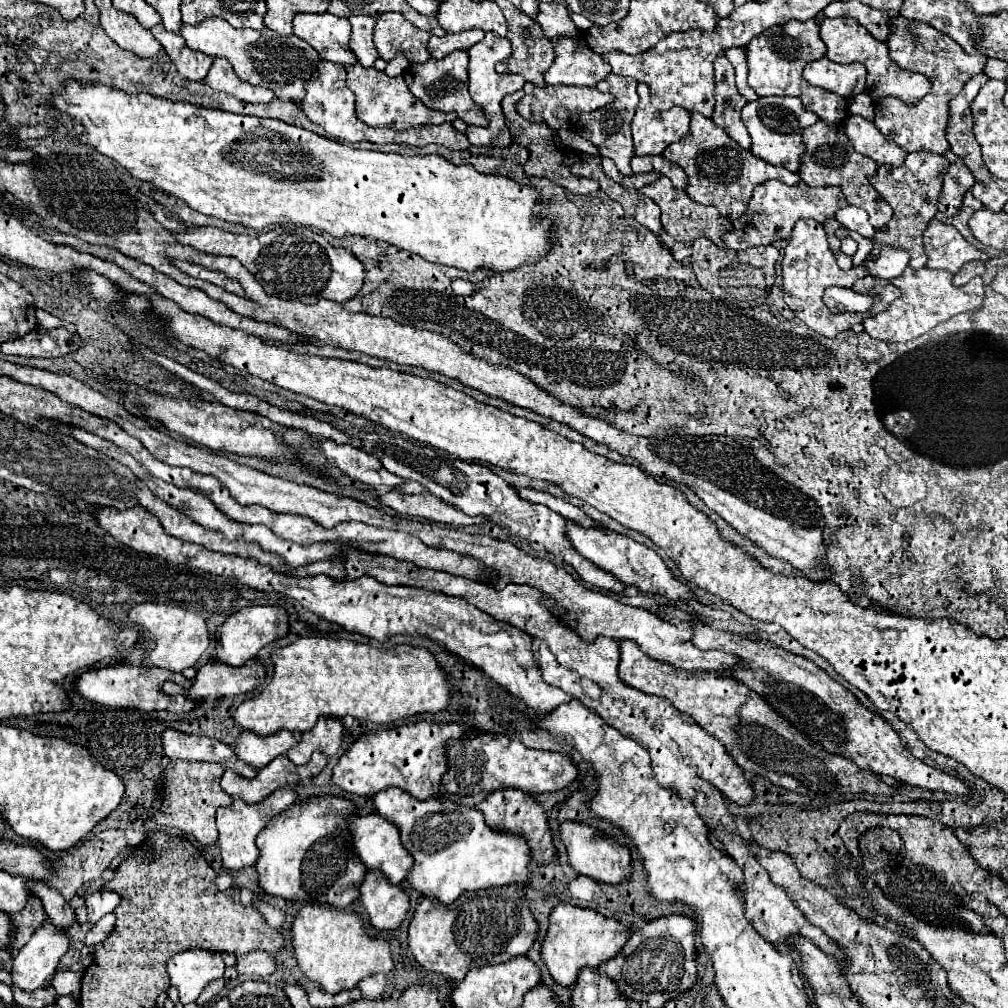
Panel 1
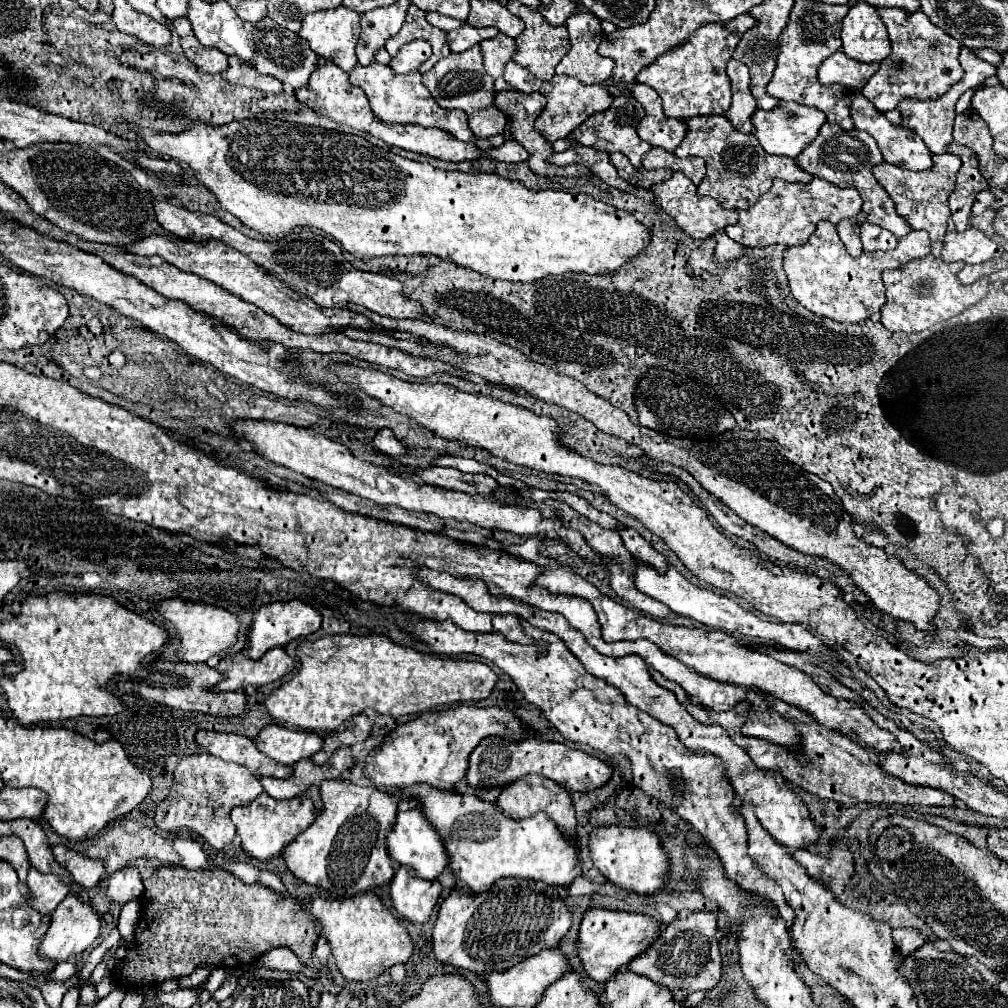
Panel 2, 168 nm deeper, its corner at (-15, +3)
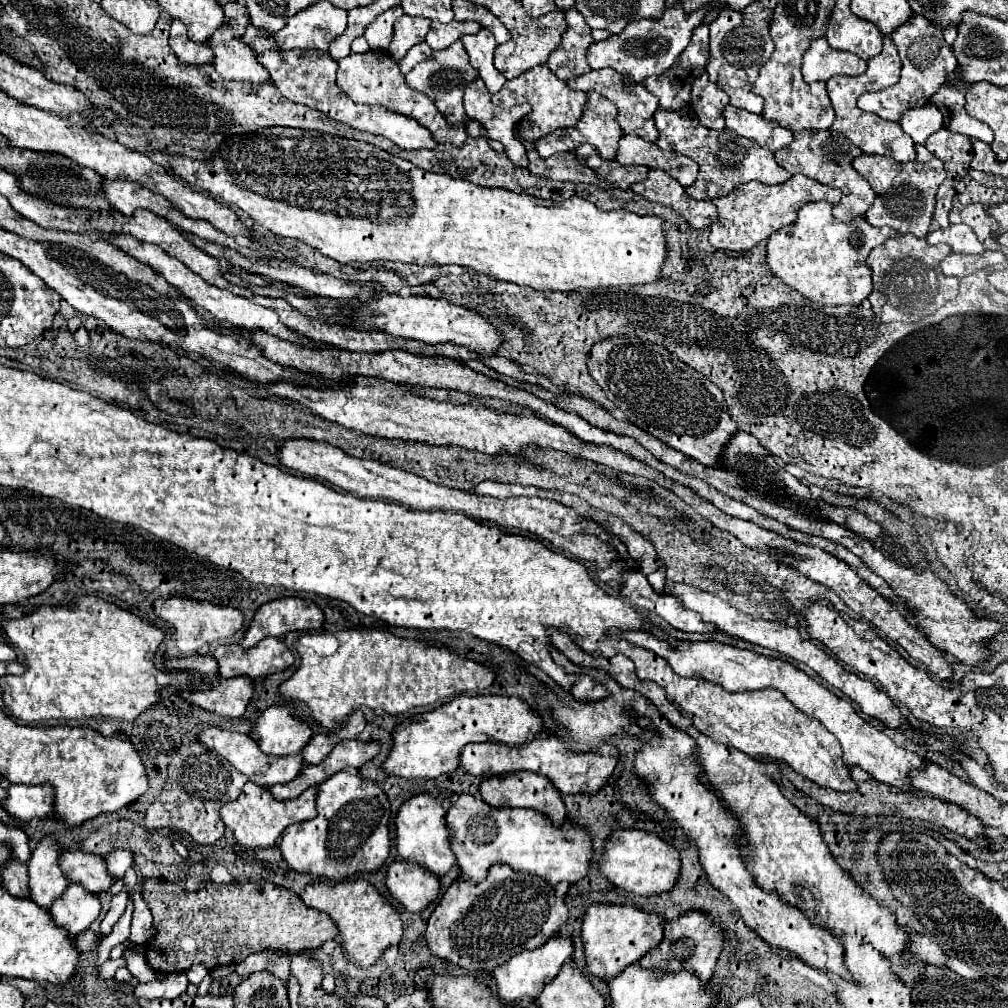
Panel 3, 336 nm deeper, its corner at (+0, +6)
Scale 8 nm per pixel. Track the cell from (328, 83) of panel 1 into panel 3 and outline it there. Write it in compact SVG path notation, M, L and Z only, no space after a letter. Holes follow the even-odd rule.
M301 49L279 51L279 53L265 51L257 59L269 71L271 81L281 91L281 95L285 95L293 103L313 107L313 109L329 115L331 119L341 121L345 125L351 125L355 129L369 131L373 135L381 135L381 137L393 141L395 145L399 145L401 149L435 149L439 145L433 139L431 131L421 127L411 117L391 113L383 107L375 107L375 105L357 105L357 103L353 103L345 93L339 91L339 87L335 83L337 61L325 51L301 51Z

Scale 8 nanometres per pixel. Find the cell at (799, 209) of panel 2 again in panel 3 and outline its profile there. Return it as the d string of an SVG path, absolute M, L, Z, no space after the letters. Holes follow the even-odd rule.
M795 175L781 185L765 185L759 181L745 183L733 189L729 195L713 201L715 207L719 209L719 219L709 227L709 243L713 247L729 251L749 251L759 241L765 241L773 233L777 233L777 229L795 223L797 211L805 203L813 201L827 201L833 207L837 207L841 201L841 191L825 187L823 183L817 183L815 179L809 179L805 175Z

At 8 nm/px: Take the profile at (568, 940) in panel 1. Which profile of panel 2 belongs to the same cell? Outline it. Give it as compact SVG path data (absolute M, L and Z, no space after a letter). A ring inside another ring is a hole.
M592 908L586 912L586 916L582 920L576 946L578 946L578 954L584 962L586 974L590 978L594 978L596 982L606 982L620 968L628 966L636 956L646 952L648 946L654 944L654 940L660 936L660 932L662 932L662 924L650 916Z

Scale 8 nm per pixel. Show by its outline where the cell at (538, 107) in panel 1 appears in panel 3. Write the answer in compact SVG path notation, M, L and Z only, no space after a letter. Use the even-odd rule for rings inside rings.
M537 65L529 71L525 71L523 75L505 81L505 87L491 95L491 101L499 107L513 107L519 103L529 103L533 107L533 111L531 111L531 115L527 115L525 119L519 121L517 131L523 141L535 143L541 137L553 133L555 129L573 127L573 123L577 123L577 119L581 119L581 111L585 109L585 103L587 103L587 93L569 89L569 85L565 81L557 79L549 71L547 65Z

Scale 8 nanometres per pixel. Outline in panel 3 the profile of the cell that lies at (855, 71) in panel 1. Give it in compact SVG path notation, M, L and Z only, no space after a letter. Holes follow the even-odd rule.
M825 37L813 41L803 55L803 79L809 83L829 81L835 75L861 75L865 69L867 63L863 59L853 53L831 49Z

